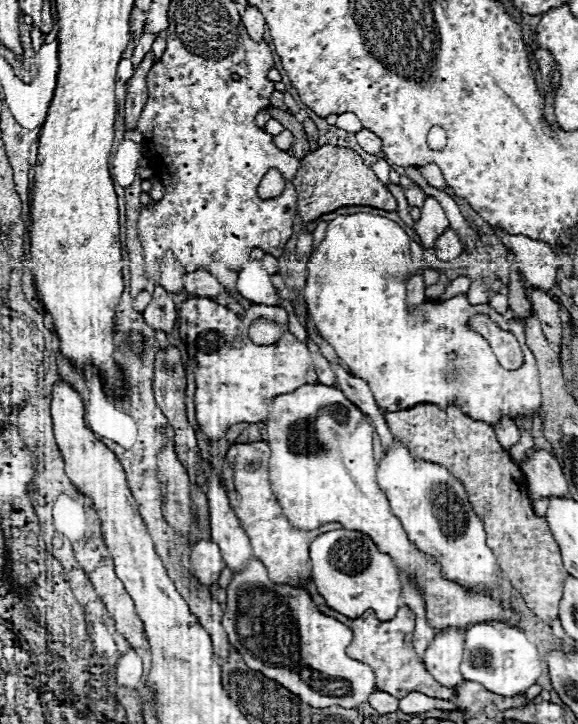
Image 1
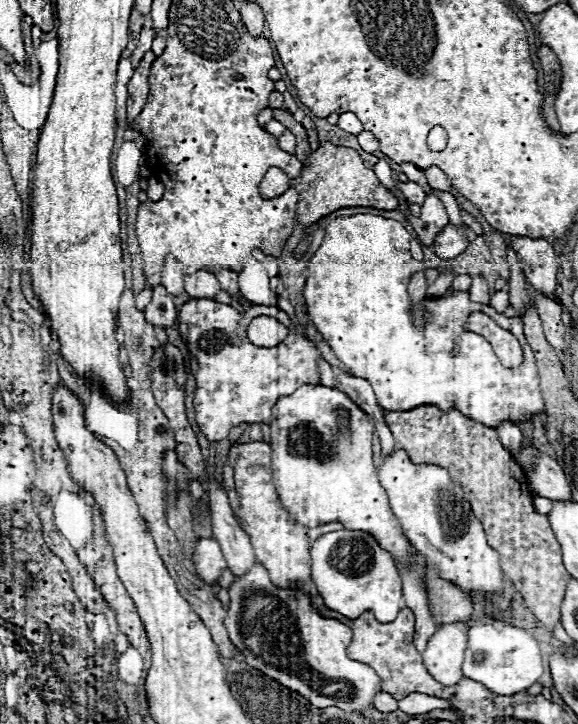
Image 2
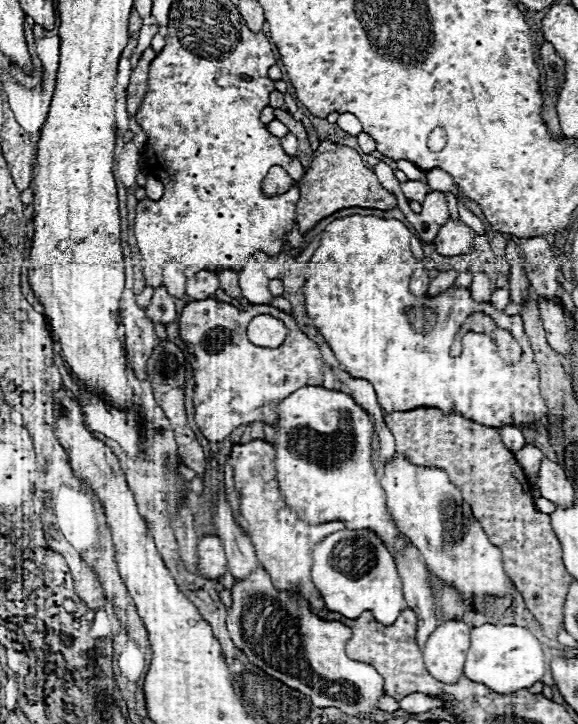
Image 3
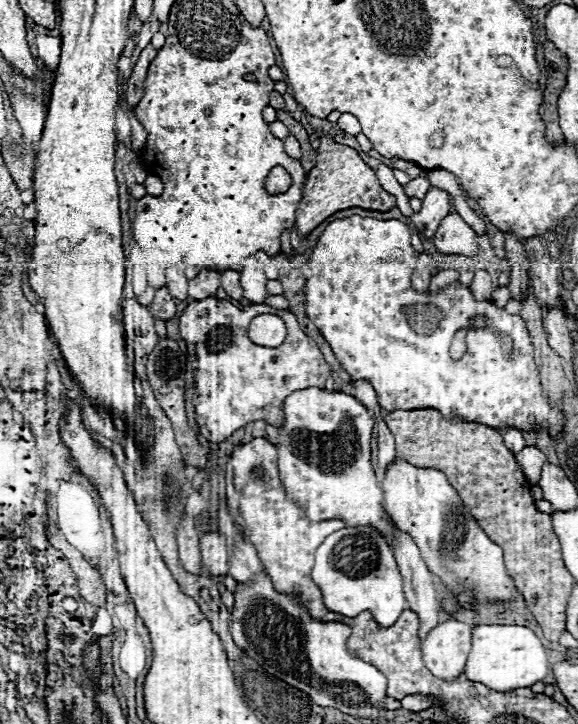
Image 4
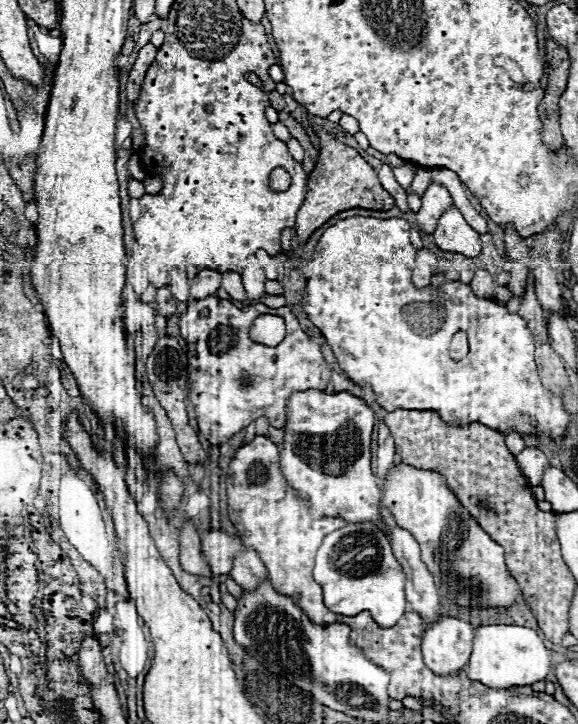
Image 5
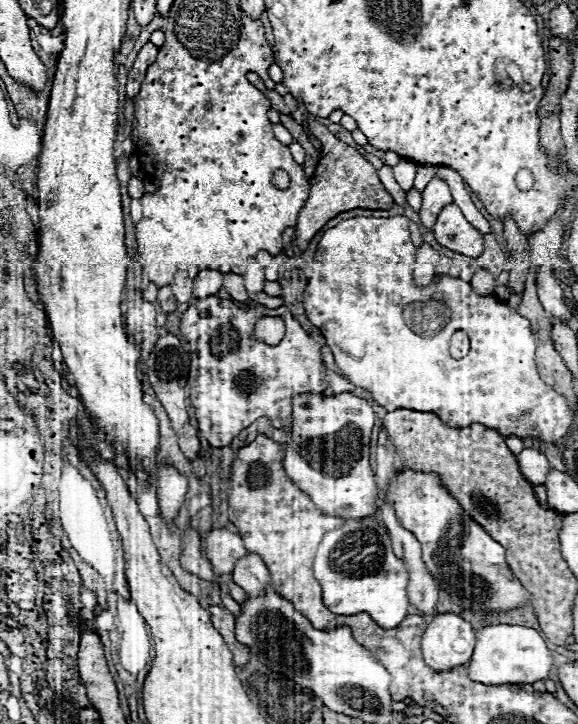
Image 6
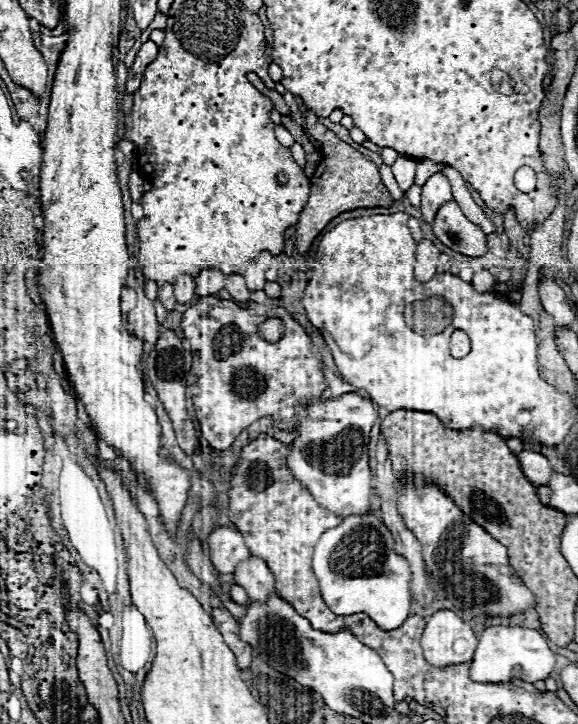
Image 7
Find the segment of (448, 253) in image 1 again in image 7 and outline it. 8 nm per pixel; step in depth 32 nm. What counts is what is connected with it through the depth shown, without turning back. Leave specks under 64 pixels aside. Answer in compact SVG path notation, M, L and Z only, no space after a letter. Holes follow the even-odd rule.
M454 200L444 202L438 208L436 218L432 222L432 230L434 230L436 238L444 246L452 248L456 254L482 256L488 252L486 232L478 224L472 224L462 214L460 206Z

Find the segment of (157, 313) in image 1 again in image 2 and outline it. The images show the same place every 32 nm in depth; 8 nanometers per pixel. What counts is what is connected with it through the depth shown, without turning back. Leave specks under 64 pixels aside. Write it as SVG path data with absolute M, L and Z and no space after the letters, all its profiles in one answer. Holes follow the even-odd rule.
M156 286L154 288L154 296L152 296L152 302L144 308L144 314L146 314L146 320L154 326L162 326L162 328L168 328L176 322L176 306L172 302L172 296L162 288L162 286Z

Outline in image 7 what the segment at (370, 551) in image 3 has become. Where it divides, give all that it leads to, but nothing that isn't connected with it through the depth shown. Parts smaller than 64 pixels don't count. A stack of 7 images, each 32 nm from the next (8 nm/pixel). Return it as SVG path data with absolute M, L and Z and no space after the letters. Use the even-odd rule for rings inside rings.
M376 514L346 516L342 524L322 534L314 550L314 574L328 608L340 616L364 612L382 630L396 630L410 614L412 570L404 556L396 554L392 532Z

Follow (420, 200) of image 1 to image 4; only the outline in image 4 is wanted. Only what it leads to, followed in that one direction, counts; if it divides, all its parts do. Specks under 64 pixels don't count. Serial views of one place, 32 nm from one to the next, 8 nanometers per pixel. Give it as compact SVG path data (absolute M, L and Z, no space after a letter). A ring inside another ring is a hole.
M422 170L410 184L406 184L404 186L404 192L406 192L406 196L416 196L416 198L422 198L424 196L424 192L426 192L426 186L428 186L430 182L428 182L428 172L426 170Z

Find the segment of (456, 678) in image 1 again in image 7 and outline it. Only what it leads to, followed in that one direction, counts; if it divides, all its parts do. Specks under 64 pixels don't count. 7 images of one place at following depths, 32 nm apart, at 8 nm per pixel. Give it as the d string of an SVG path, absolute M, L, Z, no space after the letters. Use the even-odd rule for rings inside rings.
M438 610L428 618L422 632L422 650L434 666L468 662L476 650L476 636L456 612Z

